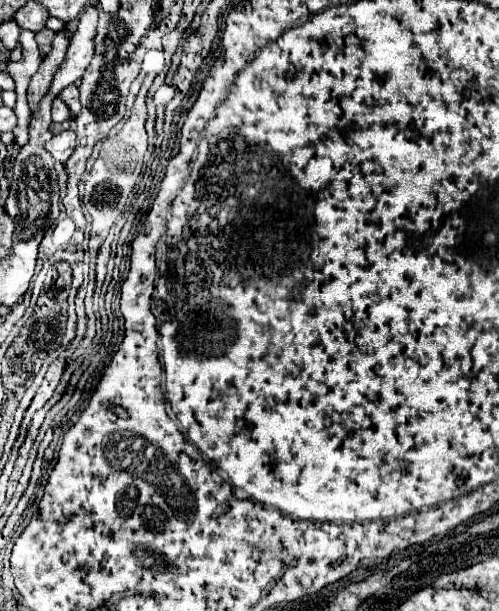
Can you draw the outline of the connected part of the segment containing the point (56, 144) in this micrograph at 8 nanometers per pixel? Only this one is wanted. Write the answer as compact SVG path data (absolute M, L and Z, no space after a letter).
M69 129L69 131L63 131L59 135L55 135L47 145L45 149L53 155L55 161L59 163L65 163L71 155L73 155L73 149L75 149L75 133Z

